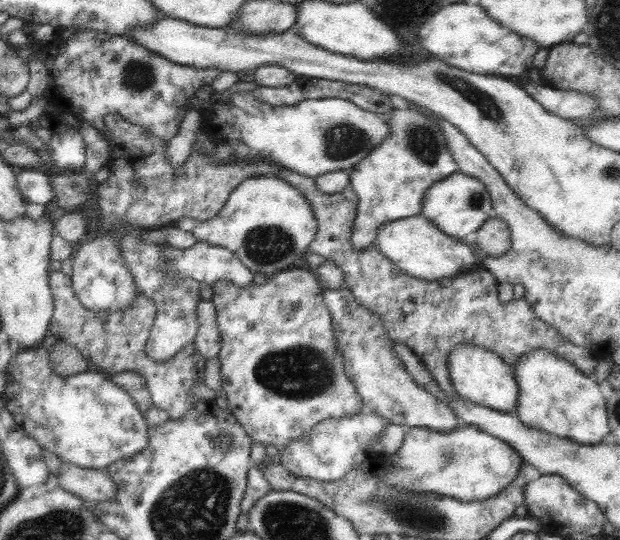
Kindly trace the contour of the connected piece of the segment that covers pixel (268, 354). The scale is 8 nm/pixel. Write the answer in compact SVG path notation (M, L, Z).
M290 267L277 275L268 276L263 286L242 288L231 282L219 281L211 287L215 294L215 320L220 330L221 348L218 356L223 379L224 397L229 402L233 418L246 430L252 442L271 444L279 451L301 438L319 422L331 418L349 417L364 410L355 385L344 371L339 354L333 319L323 298L324 289L311 269Z

